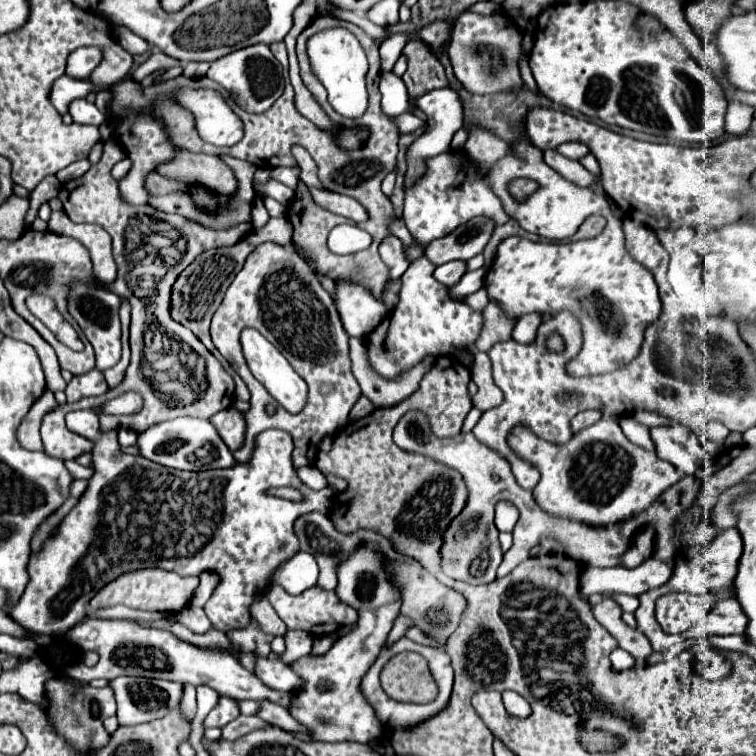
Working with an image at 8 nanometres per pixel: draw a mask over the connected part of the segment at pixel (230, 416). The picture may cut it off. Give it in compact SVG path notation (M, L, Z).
M230 407L212 415L208 421L216 427L218 435L230 447L230 451L240 449L240 443L244 441L244 417L240 411Z

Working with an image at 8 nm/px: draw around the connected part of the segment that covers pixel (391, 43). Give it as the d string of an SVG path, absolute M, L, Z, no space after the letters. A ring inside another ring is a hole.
M392 35L392 37L388 37L380 45L380 65L382 65L382 73L388 73L388 71L394 69L396 61L402 55L404 43L406 43L406 35Z

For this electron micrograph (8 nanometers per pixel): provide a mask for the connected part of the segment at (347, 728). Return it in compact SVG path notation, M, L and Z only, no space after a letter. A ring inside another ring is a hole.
M370 543L360 547L348 561L342 563L338 571L336 593L340 601L358 611L358 623L350 633L338 637L326 653L310 653L290 663L292 671L304 681L304 685L292 697L288 711L312 733L316 741L372 741L384 733L384 727L376 719L372 707L364 701L358 685L368 665L372 665L372 661L378 657L380 647L384 645L394 619L398 617L400 591L388 581L384 555L376 545Z

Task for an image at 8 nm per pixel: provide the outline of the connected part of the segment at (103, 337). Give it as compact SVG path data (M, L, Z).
M82 283L72 285L70 299L68 299L68 311L78 321L86 339L92 343L94 353L96 353L96 369L100 369L100 371L106 371L120 361L118 309L120 309L120 297L116 293L112 293L104 287L96 287L96 285L82 285Z

